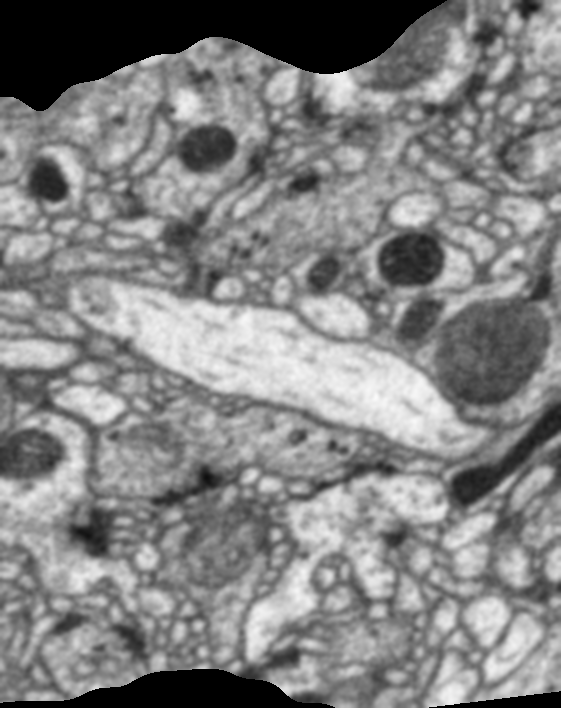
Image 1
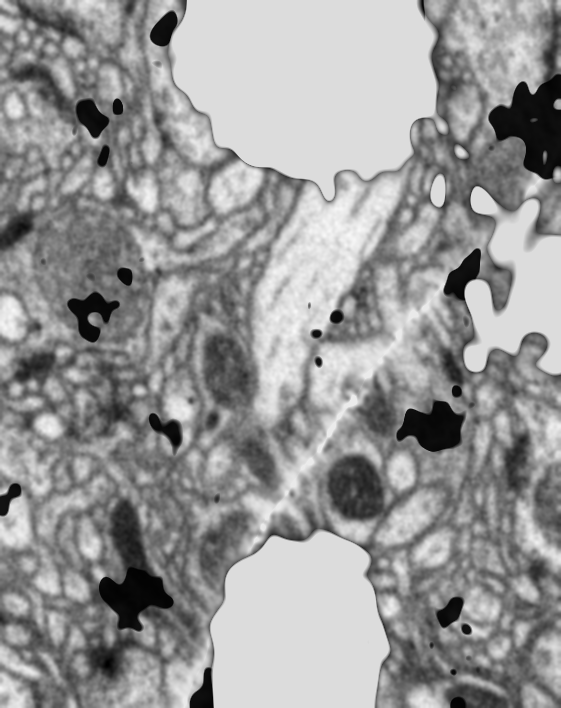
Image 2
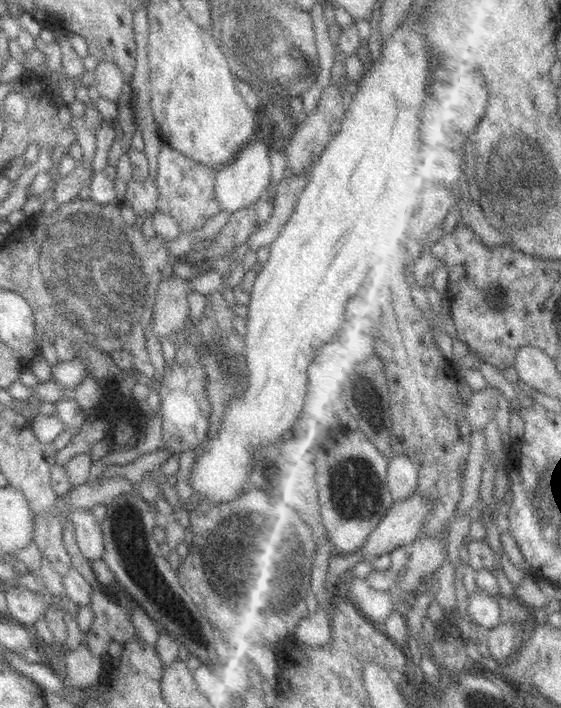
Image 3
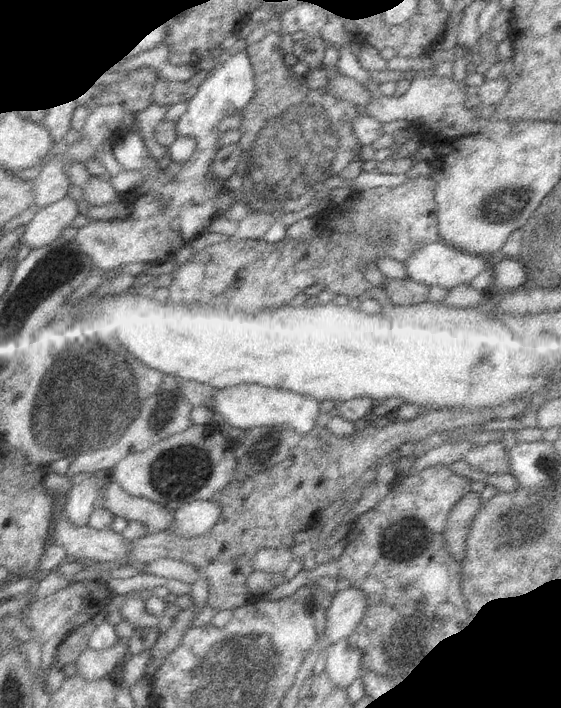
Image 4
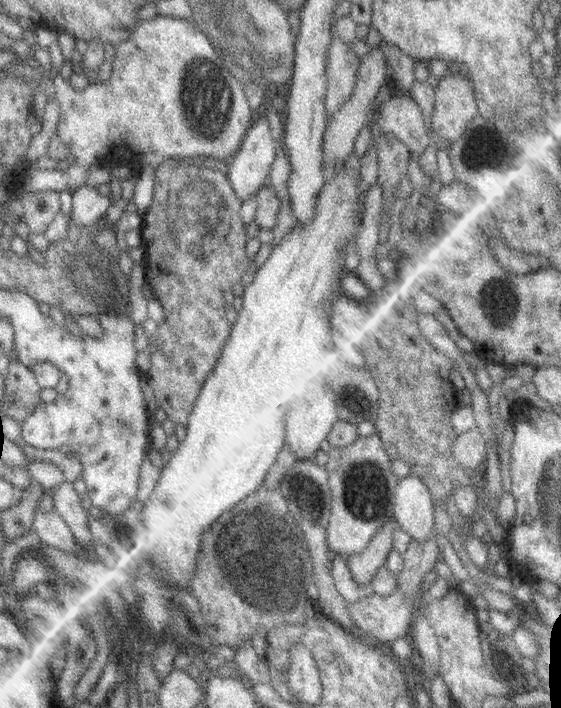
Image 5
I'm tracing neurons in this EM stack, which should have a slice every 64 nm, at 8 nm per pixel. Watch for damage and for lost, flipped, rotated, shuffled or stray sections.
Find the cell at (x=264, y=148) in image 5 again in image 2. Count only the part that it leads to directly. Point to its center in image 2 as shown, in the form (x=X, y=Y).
(x=235, y=185)

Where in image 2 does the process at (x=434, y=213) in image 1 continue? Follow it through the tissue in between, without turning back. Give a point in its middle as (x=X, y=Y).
(x=400, y=468)

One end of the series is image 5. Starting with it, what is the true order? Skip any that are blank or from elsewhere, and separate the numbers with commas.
5, 1, 4, 3, 2

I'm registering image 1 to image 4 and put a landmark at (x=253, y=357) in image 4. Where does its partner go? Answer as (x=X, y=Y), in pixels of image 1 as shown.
(x=316, y=357)

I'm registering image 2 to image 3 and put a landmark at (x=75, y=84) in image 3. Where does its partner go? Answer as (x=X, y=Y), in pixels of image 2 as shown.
(x=73, y=84)

